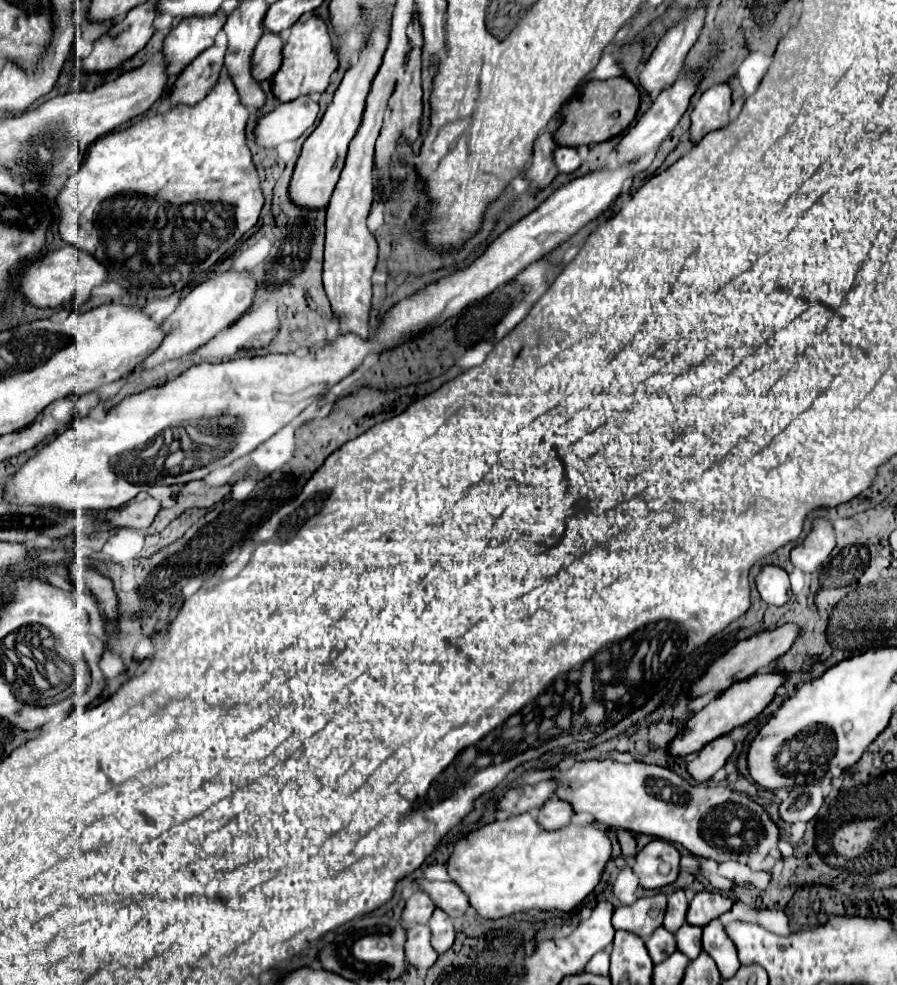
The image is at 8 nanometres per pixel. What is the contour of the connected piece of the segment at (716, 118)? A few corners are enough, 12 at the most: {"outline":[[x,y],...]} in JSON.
{"outline":[[710,87],[694,105],[690,143],[724,129],[730,87]]}

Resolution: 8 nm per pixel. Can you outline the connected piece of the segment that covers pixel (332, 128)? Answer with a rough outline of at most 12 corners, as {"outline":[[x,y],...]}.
{"outline":[[376,21],[320,125],[304,141],[290,201],[326,209],[388,45]]}

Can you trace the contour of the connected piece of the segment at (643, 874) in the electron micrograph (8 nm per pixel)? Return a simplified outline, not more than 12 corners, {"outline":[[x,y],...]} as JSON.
{"outline":[[654,839],[632,871],[644,889],[676,881],[678,849]]}

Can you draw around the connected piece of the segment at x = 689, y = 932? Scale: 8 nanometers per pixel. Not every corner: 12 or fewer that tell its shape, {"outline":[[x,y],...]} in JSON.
{"outline":[[684,923],[676,933],[678,951],[696,959],[702,929]]}

